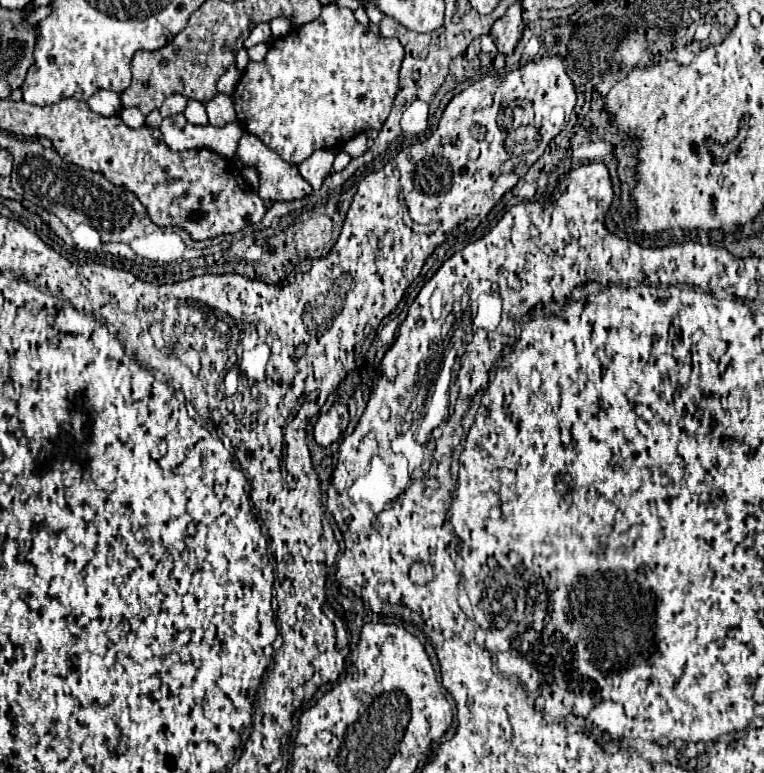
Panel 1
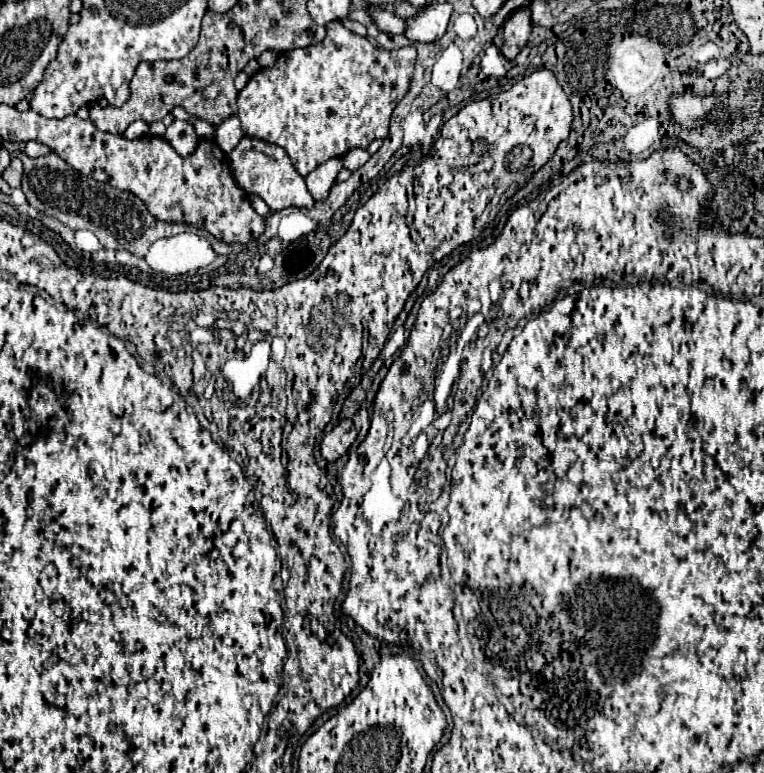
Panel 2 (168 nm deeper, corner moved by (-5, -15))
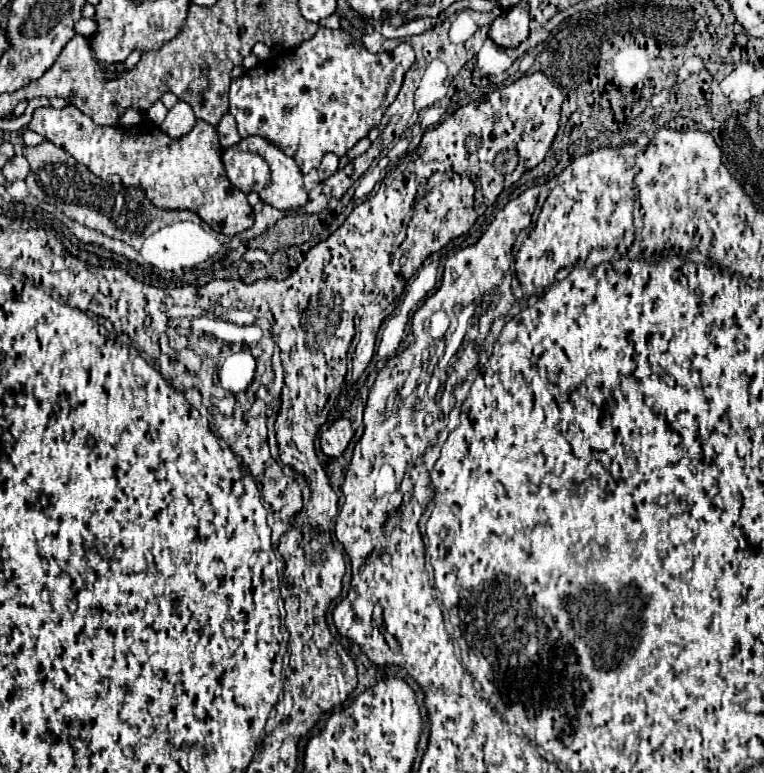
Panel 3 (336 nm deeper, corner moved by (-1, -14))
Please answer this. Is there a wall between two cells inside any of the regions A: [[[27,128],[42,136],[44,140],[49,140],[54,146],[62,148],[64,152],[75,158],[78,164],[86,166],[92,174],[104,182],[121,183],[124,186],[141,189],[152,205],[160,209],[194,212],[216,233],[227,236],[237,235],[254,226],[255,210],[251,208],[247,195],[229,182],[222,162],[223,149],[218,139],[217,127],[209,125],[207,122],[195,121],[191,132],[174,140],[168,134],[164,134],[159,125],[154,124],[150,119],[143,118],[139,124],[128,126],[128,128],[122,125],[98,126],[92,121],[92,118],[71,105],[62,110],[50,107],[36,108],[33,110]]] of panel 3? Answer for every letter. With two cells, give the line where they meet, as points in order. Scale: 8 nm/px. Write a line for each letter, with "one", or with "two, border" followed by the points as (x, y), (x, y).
A: one

